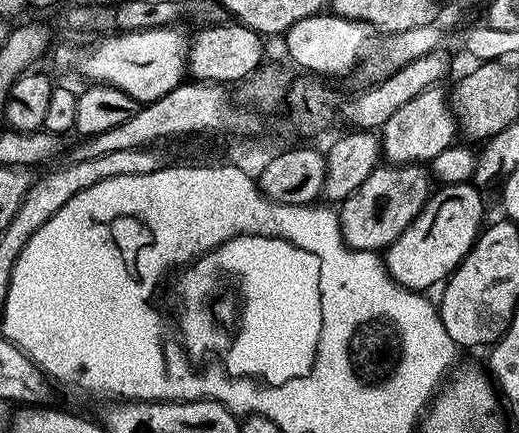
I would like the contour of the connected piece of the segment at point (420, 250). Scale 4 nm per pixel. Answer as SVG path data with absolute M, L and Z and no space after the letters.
M470 181L439 186L431 194L426 208L416 216L412 225L408 225L408 229L404 229L404 233L400 233L400 237L385 248L386 272L395 283L407 287L409 291L422 293L427 290L425 287L437 288L454 274L463 257L474 248L474 242L483 230L482 195L483 192Z

